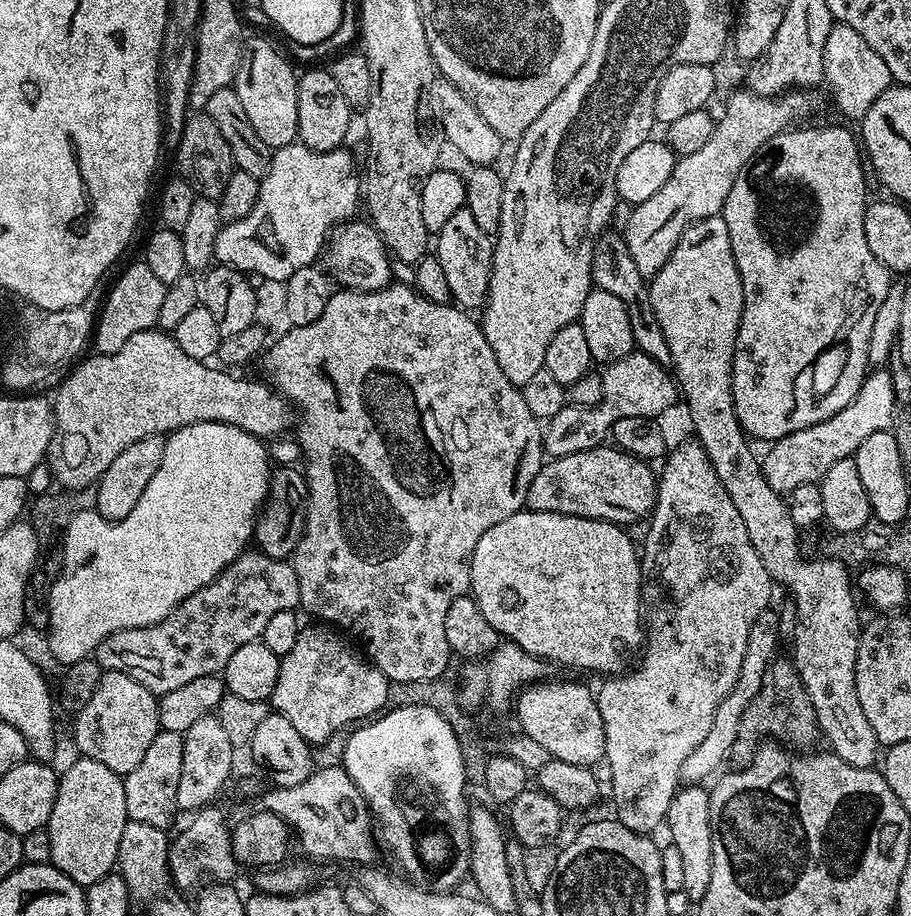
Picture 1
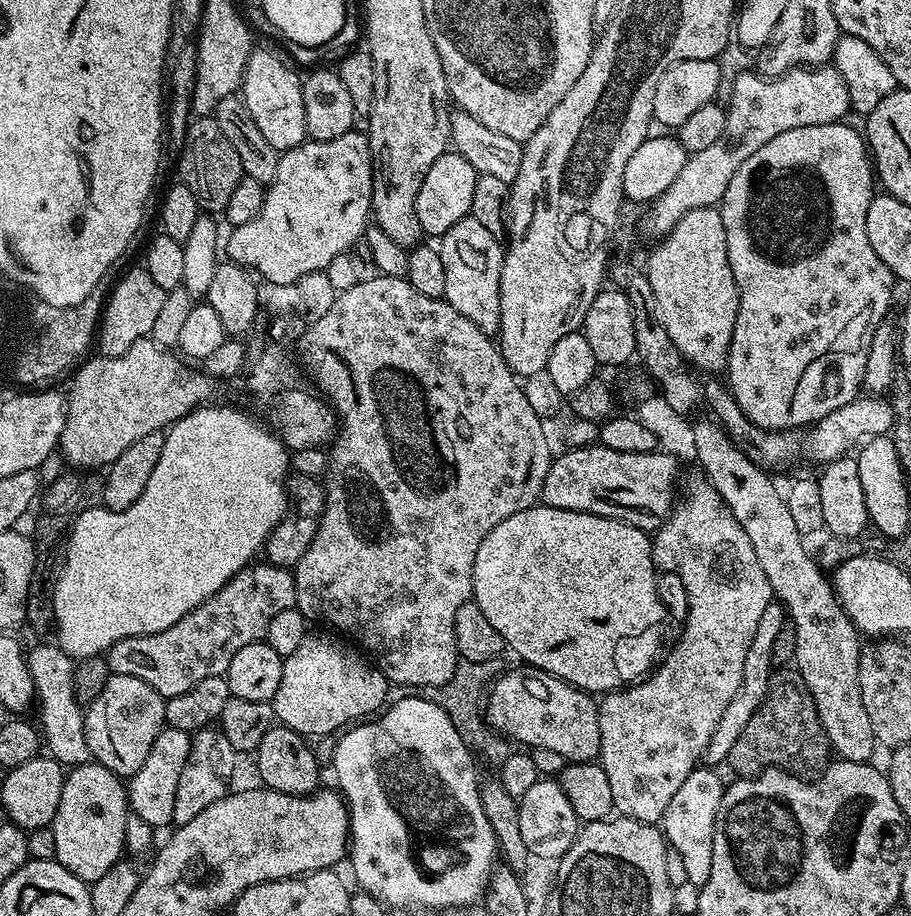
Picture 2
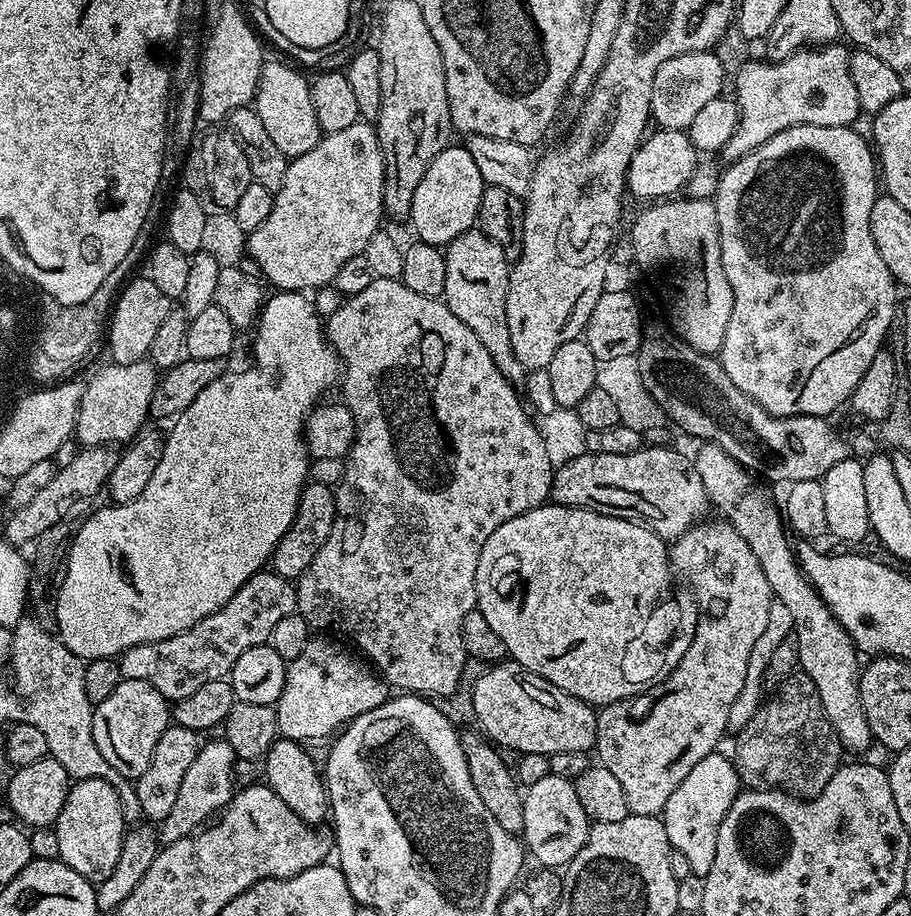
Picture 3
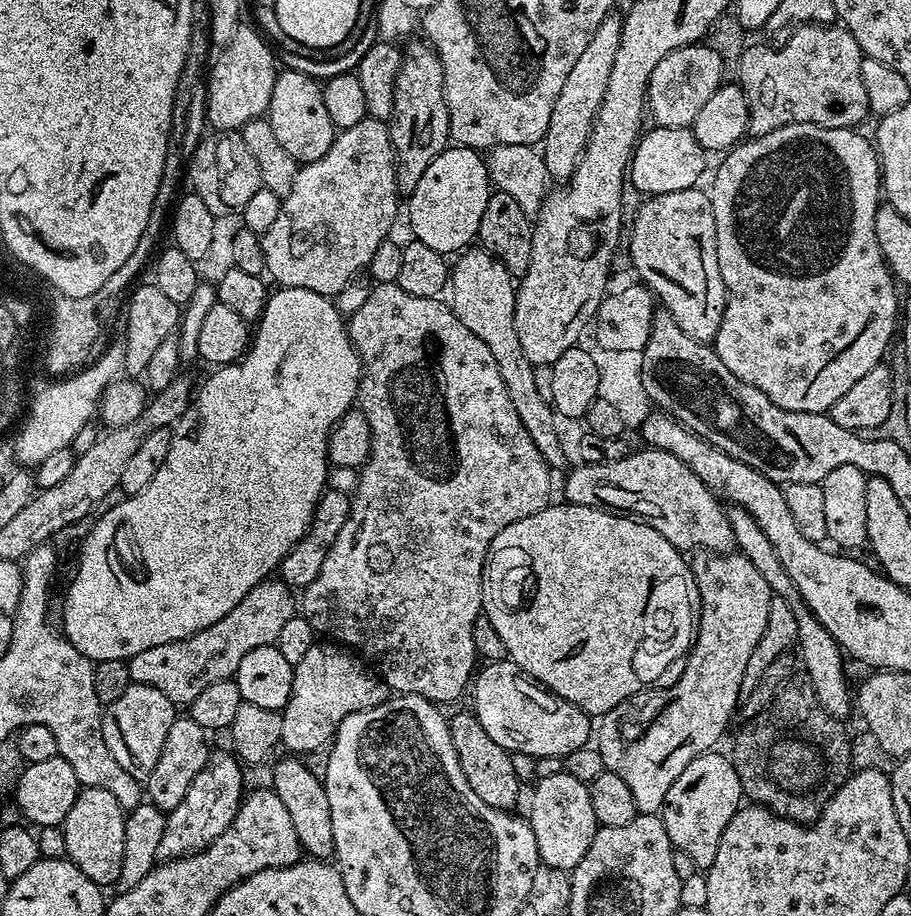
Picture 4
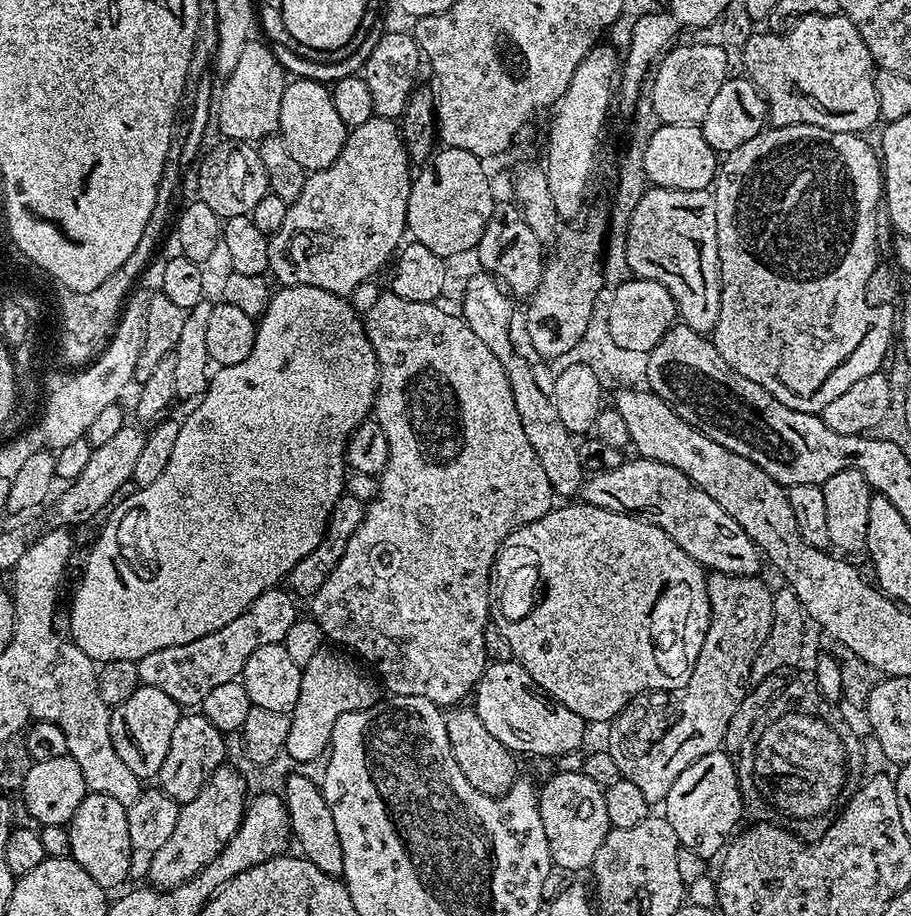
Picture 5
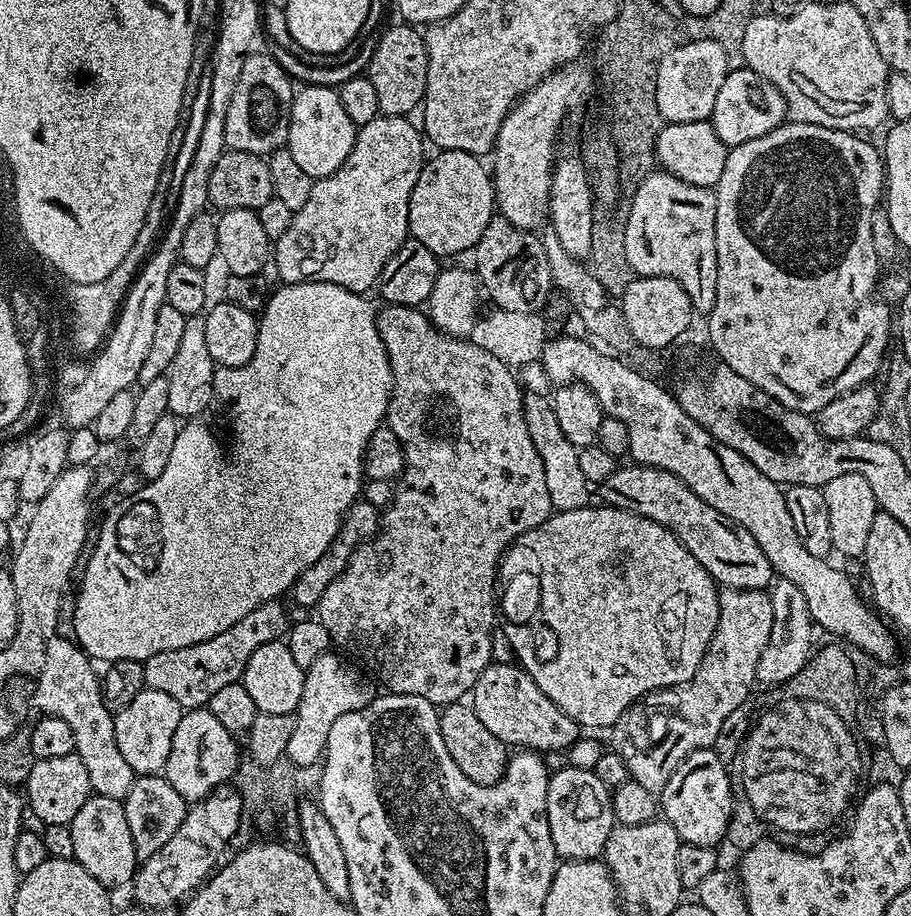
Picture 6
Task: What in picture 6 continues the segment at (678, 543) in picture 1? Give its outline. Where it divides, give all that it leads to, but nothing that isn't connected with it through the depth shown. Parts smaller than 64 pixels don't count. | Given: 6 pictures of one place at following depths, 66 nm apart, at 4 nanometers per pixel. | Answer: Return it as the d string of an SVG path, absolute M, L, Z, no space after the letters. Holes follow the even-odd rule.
M724 588L720 592L718 624L694 678L683 686L665 688L639 697L610 729L611 747L622 758L622 762L626 762L629 777L636 780L638 786L646 786L646 790L654 793L667 789L670 774L678 770L680 763L691 752L697 752L700 748L712 748L715 745L722 730L722 722L726 722L727 716L733 710L738 710L738 706L749 703L748 695L752 692L752 684L757 683L758 658L762 658L762 650L766 650L770 626L774 626L774 606L770 606L770 595L765 589Z

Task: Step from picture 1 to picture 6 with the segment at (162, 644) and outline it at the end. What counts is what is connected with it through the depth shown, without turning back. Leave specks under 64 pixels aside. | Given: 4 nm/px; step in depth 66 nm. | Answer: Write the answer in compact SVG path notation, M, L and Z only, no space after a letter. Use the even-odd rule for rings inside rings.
M271 600L250 610L242 622L234 622L230 630L222 630L222 634L214 634L214 638L206 642L154 654L143 661L144 687L170 694L170 698L174 698L174 702L178 702L185 710L205 707L210 698L222 690L222 686L235 684L243 677L246 662L250 662L250 654L254 654L258 646L266 646L266 642L281 639L285 635L290 619L282 605L283 603Z

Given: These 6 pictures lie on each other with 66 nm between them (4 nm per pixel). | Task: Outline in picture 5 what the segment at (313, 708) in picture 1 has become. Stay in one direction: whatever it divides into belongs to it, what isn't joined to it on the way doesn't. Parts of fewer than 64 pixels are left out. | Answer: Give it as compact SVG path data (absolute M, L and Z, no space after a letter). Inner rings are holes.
M321 650L314 654L314 658L310 658L310 662L306 662L302 670L302 688L298 690L298 702L290 713L292 721L286 734L284 751L300 766L307 760L318 759L320 755L321 759L329 751L334 722L338 722L342 714L366 710L378 702L377 681L367 671L359 672L347 660L347 655L339 656L336 652L328 651Z

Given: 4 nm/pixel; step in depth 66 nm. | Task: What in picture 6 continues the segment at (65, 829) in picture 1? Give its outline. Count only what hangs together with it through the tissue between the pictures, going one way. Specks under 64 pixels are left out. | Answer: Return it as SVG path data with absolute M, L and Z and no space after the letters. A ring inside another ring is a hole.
M91 795L88 801L74 814L71 825L74 838L74 859L103 888L115 890L131 885L136 875L138 861L134 854L134 838L130 838L130 826L126 823L124 805L114 798Z

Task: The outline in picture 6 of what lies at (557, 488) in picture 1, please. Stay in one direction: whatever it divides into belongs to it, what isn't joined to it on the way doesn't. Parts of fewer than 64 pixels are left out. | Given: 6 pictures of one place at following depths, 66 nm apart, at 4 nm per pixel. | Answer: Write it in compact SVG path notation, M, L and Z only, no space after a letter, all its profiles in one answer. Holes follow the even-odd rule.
M645 464L617 467L610 478L599 484L598 492L609 508L626 510L630 514L638 514L647 520L653 520L668 528L698 562L711 574L717 585L724 588L741 588L754 590L767 589L773 583L774 573L766 554L762 554L762 546L754 542L751 534L736 524L726 514L714 510L714 506L704 504L690 486L686 486L674 474L661 468L651 468Z

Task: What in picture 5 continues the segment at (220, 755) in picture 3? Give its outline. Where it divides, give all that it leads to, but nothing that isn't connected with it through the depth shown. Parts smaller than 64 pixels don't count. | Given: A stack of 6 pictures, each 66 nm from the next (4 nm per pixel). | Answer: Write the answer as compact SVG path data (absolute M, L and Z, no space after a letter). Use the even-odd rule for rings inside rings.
M235 767L215 768L193 800L181 807L178 822L174 822L174 834L170 834L167 842L158 849L158 854L154 854L154 862L150 862L147 883L157 890L167 890L202 871L219 856L238 830L249 796L243 778Z

